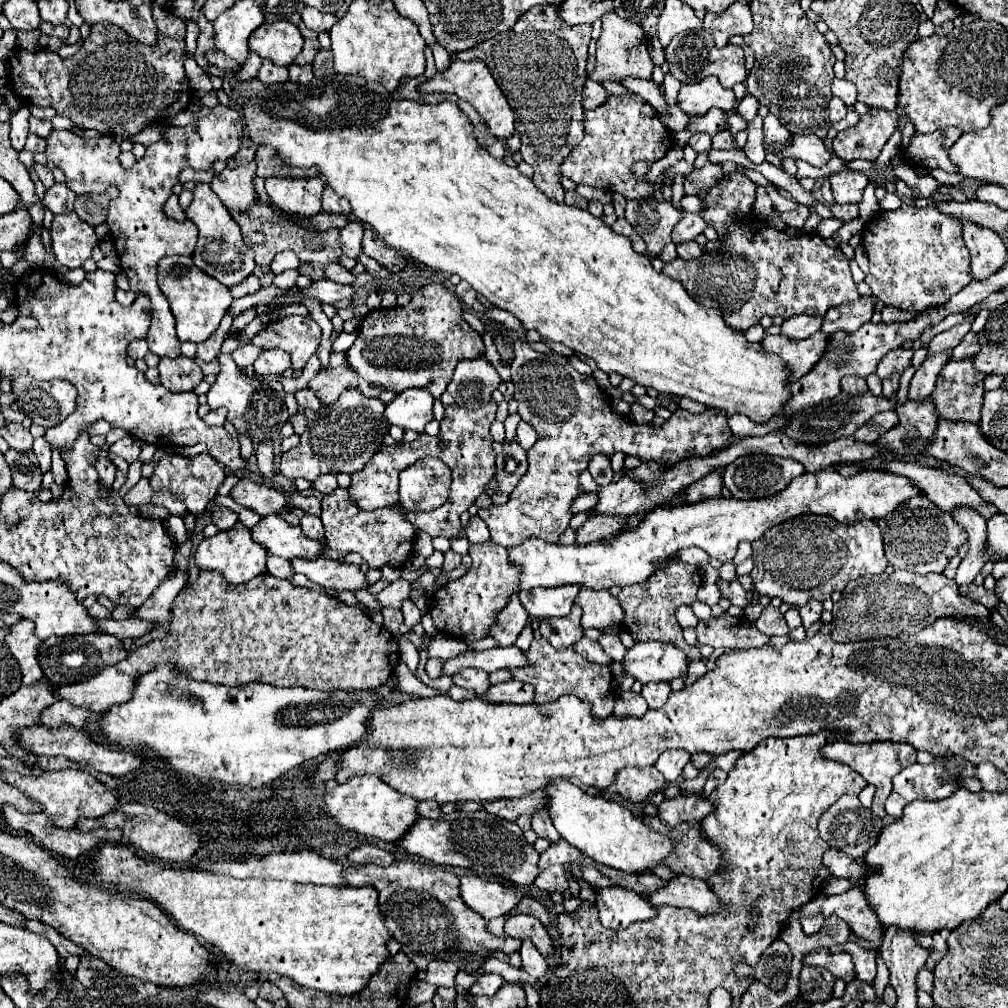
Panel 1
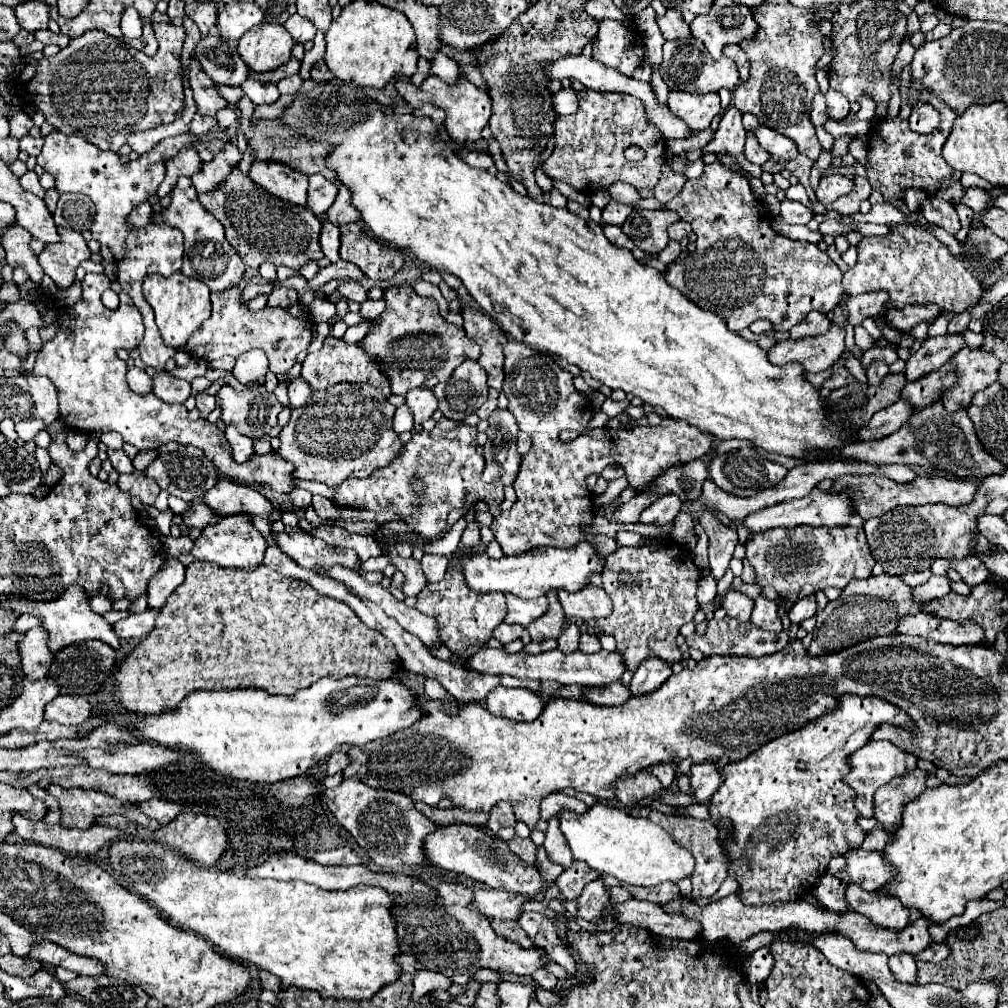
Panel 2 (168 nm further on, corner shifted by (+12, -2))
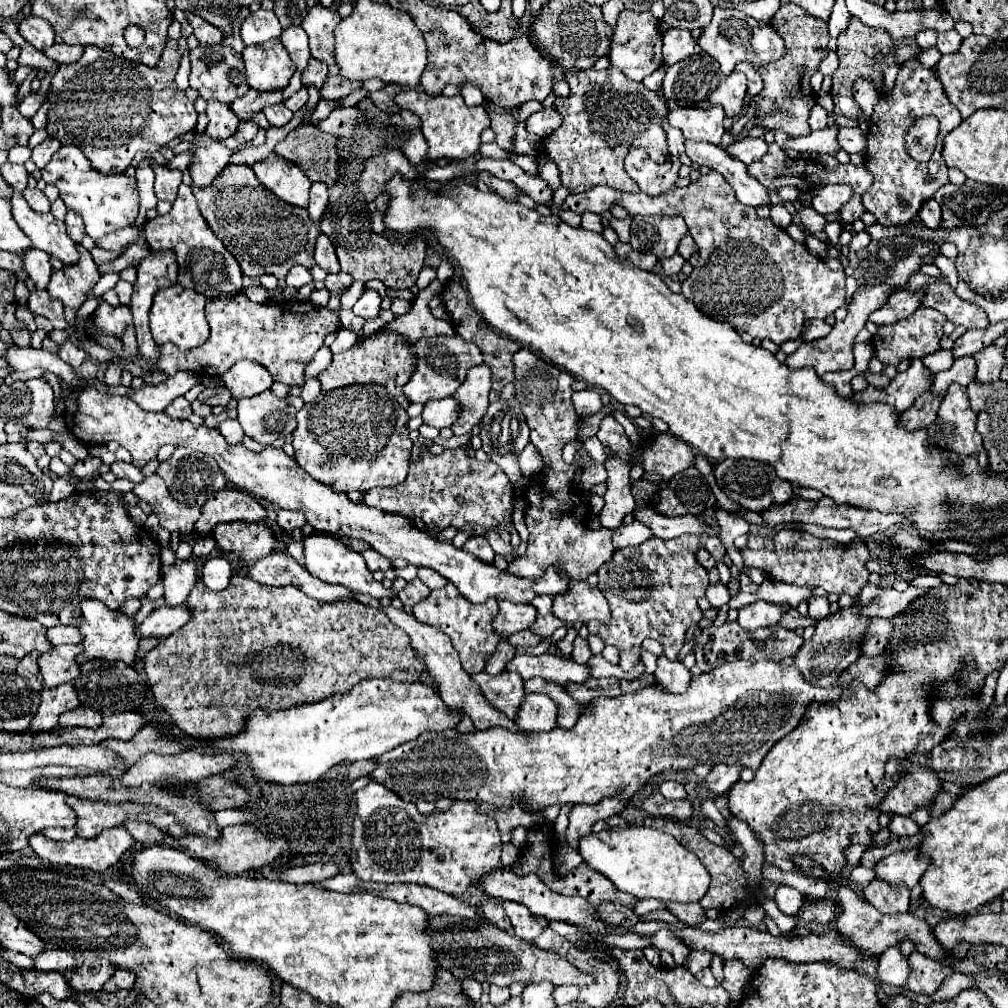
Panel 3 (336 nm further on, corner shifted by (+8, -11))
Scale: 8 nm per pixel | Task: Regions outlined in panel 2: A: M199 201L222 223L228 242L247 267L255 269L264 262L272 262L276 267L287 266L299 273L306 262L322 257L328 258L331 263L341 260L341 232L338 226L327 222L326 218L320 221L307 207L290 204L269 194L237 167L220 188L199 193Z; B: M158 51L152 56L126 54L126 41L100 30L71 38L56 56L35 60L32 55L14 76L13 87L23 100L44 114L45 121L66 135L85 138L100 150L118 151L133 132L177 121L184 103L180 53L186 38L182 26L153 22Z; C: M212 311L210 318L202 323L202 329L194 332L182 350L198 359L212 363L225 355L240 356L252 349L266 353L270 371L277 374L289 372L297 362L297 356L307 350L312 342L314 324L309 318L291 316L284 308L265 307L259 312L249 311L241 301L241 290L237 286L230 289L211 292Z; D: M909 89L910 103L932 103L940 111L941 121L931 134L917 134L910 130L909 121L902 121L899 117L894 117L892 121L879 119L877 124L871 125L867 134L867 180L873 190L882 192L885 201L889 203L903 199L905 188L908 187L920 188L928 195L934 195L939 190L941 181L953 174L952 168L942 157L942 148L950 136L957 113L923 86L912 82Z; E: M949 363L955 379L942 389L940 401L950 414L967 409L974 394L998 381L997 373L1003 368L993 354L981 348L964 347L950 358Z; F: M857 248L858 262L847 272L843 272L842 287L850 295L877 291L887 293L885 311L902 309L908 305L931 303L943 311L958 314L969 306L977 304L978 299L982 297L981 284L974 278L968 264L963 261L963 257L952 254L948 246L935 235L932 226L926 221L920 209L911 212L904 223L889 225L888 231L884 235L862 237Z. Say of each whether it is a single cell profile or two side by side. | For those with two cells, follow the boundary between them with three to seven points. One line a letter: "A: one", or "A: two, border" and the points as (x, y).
A: two, border (321, 221), (318, 241), (324, 256)
B: one
C: one
D: one
E: one
F: one

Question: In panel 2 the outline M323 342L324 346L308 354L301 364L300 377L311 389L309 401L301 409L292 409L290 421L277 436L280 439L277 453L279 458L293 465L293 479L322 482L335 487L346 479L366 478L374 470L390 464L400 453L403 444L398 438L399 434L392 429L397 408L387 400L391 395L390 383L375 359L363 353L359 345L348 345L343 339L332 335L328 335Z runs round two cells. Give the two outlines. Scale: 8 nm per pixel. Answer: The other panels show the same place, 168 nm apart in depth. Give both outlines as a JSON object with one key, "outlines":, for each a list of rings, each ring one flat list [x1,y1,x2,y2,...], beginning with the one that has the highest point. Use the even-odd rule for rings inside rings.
{"outlines":[[[328,335,323,342,324,346,317,352,308,354,304,363,301,364,300,377,306,381,311,391,319,391,338,383,371,384,384,396,389,397,391,395,391,387,386,375,381,373,375,359,367,356,363,350,359,349,359,345,348,345,343,339,334,338,332,335]],[[338,383,319,391,311,391,306,405,301,409,292,409,290,421,277,436,280,439,277,453,279,458,293,465,293,479,322,482,335,487,346,479,366,478,374,470,390,464,402,449,399,434,392,429,396,409,371,384]]]}

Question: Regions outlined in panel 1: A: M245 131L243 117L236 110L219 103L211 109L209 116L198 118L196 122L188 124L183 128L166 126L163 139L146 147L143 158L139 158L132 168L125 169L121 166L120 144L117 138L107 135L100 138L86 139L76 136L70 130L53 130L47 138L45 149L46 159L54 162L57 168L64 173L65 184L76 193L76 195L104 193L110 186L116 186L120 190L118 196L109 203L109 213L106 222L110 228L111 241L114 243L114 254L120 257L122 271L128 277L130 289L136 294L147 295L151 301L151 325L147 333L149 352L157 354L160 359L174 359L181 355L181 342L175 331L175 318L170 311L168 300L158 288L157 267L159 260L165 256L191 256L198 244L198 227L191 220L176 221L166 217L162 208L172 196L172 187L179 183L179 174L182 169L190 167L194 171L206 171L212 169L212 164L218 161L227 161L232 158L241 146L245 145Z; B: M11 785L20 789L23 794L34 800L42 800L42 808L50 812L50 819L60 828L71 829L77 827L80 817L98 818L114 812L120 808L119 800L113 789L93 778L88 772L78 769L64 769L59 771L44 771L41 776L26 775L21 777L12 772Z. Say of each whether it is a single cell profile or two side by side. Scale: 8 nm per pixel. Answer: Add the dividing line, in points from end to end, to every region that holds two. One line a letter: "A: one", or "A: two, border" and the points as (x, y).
A: one
B: one

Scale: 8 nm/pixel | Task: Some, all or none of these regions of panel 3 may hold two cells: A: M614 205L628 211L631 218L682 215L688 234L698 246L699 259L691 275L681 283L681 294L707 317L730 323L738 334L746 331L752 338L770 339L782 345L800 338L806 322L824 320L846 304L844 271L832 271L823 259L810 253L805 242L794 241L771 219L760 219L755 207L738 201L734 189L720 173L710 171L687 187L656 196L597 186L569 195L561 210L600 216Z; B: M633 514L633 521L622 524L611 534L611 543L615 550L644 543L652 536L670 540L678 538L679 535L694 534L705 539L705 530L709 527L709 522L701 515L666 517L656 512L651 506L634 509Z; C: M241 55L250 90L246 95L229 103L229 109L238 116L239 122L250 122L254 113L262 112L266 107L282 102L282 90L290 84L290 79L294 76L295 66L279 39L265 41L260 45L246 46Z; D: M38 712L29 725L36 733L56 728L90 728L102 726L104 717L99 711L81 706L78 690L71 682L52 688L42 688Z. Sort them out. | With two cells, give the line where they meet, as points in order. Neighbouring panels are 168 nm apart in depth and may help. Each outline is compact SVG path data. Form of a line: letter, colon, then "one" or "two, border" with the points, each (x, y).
A: one
B: two, border (634, 520), (637, 519), (646, 525), (653, 535)
C: two, border (250, 88), (259, 91), (281, 90)
D: two, border (81, 706), (66, 710), (58, 718), (59, 727)

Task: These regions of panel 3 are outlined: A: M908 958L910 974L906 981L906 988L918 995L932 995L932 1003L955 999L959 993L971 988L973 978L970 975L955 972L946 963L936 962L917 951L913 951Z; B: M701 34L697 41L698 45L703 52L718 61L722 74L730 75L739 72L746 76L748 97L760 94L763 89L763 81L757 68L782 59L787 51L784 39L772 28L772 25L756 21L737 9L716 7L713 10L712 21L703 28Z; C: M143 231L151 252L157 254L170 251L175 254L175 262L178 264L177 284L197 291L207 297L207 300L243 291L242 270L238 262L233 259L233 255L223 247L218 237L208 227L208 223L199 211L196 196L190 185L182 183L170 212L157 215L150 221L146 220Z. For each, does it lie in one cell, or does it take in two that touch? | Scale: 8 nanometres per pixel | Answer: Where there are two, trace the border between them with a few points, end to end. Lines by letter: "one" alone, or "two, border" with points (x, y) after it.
A: two, border (954, 972), (941, 981), (933, 991), (933, 994)
B: two, border (756, 68), (747, 61), (741, 61), (735, 66), (735, 71)
C: one

